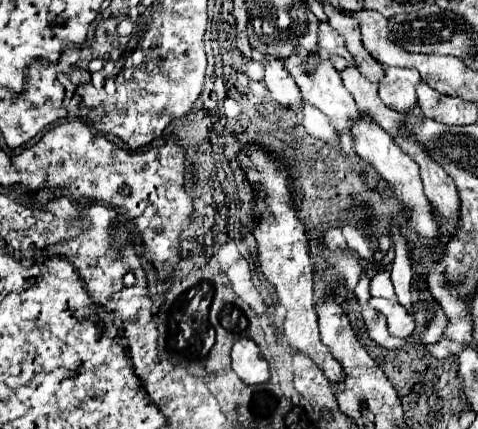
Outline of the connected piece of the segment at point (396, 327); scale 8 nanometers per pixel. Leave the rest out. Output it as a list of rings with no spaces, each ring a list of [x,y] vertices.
[[[371,297],[368,301],[370,307],[382,311],[388,321],[388,331],[392,337],[410,337],[414,331],[414,319],[406,313],[400,303],[391,303],[383,298]]]

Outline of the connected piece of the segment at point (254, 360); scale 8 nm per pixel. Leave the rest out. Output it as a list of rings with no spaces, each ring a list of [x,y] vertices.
[[[246,337],[238,339],[232,347],[232,369],[246,385],[260,385],[270,379],[266,359],[258,345]]]

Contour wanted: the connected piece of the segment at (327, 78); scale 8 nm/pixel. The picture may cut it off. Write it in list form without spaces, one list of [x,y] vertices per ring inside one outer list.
[[[296,49],[294,55],[284,61],[284,67],[286,67],[288,73],[294,77],[296,85],[298,85],[298,89],[300,89],[300,93],[302,93],[302,99],[304,99],[306,103],[310,103],[312,107],[316,107],[318,111],[322,111],[322,113],[330,119],[330,125],[336,129],[336,133],[338,133],[340,137],[348,135],[348,127],[350,127],[352,119],[356,119],[358,109],[356,109],[356,103],[354,103],[352,95],[350,95],[348,89],[344,89],[344,85],[342,85],[340,73],[332,67],[332,63],[330,63],[328,59],[320,59],[320,57],[318,57],[318,67],[316,67],[316,71],[314,71],[312,75],[306,75],[306,73],[304,73],[302,57],[304,57],[304,51]]]

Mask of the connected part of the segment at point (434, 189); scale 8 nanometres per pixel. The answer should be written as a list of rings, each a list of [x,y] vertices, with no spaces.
[[[398,137],[396,139],[398,147],[408,151],[408,155],[412,155],[412,159],[418,163],[420,167],[420,177],[424,183],[424,195],[428,197],[434,215],[440,223],[440,231],[444,237],[452,239],[454,235],[450,231],[456,231],[460,225],[460,215],[456,213],[460,209],[460,199],[458,199],[458,191],[454,181],[444,173],[444,169],[434,163],[426,151],[422,147],[418,147],[418,143],[408,137]]]

